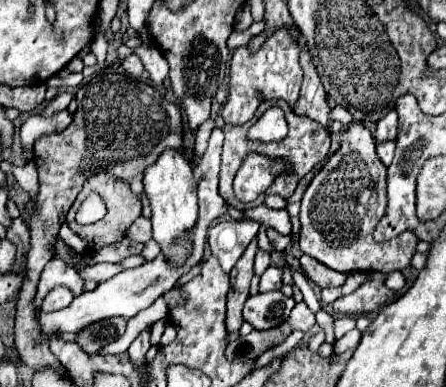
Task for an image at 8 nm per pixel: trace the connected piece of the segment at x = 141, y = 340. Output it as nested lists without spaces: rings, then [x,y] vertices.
[[[148,326],[148,328],[144,328],[138,336],[136,336],[136,340],[130,344],[130,348],[128,348],[128,354],[130,354],[130,358],[134,360],[134,364],[138,364],[138,366],[142,366],[142,364],[146,364],[146,352],[148,352],[148,348],[150,348],[150,328],[152,326]]]

